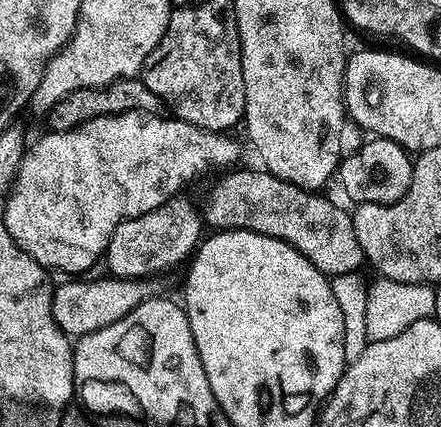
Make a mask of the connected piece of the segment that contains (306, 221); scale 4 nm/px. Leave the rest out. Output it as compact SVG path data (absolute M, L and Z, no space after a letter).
M240 168L224 173L225 177L213 187L208 197L208 206L203 206L203 220L207 224L209 221L213 230L245 229L282 239L306 255L306 259L329 279L343 273L355 273L361 268L359 265L365 264L358 235L354 235L352 214L347 208L344 210L327 201L319 192L286 183L263 168Z

